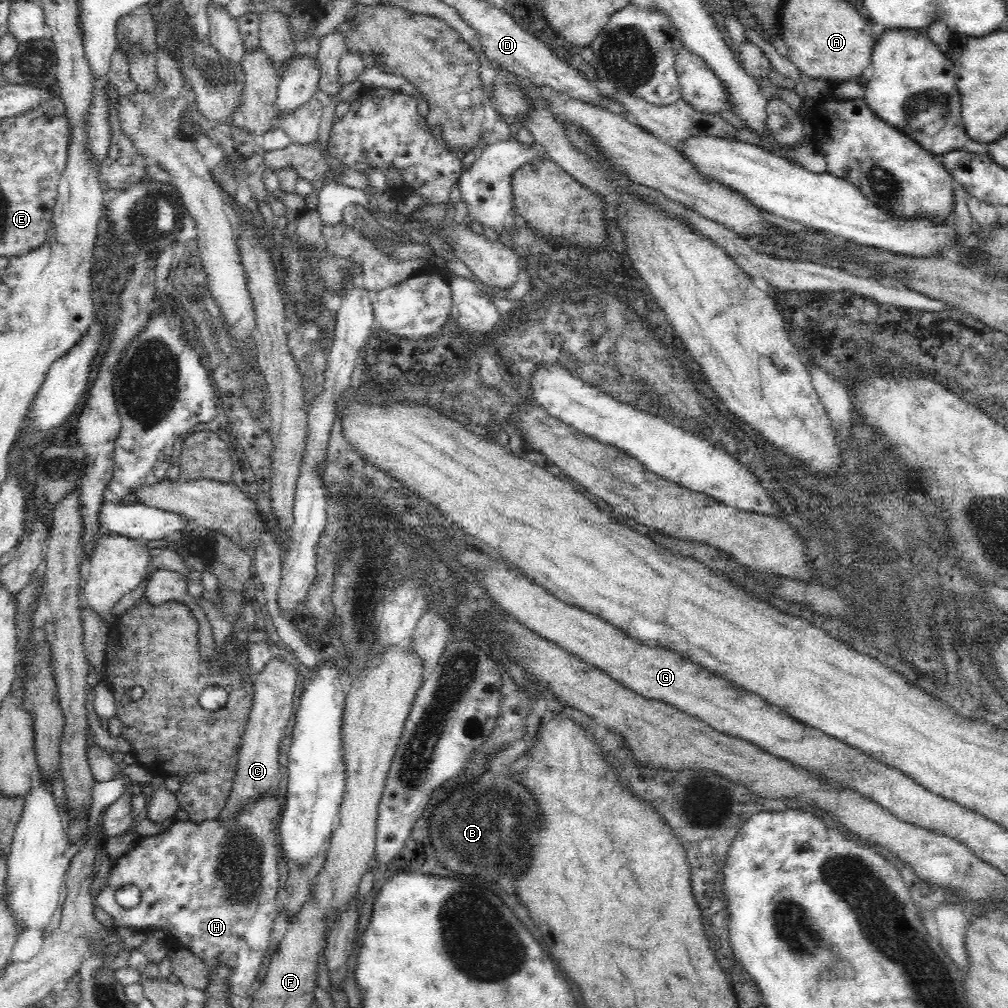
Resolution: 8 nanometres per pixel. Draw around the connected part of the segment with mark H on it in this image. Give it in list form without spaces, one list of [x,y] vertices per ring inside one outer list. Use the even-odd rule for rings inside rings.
[[[275,794],[264,795],[259,801],[252,802],[248,810],[242,811],[235,819],[220,823],[218,818],[211,821],[194,823],[176,820],[163,834],[142,838],[126,854],[118,857],[109,870],[108,877],[101,884],[95,900],[106,914],[114,919],[114,926],[132,928],[160,928],[174,938],[174,946],[186,946],[196,956],[204,960],[206,966],[214,966],[220,958],[232,971],[230,978],[231,994],[248,998],[252,984],[259,977],[262,958],[269,951],[266,928],[250,928],[252,916],[256,912],[279,910],[275,898],[278,892],[278,827],[280,802]],[[135,884],[140,888],[142,901],[136,908],[124,910],[116,904],[114,894],[120,886]]]

